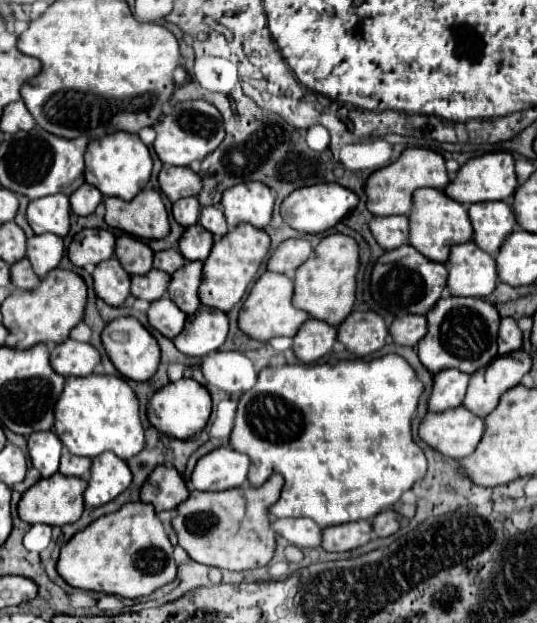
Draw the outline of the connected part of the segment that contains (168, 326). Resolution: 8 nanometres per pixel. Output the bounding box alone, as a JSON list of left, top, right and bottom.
[147,296,187,340]

